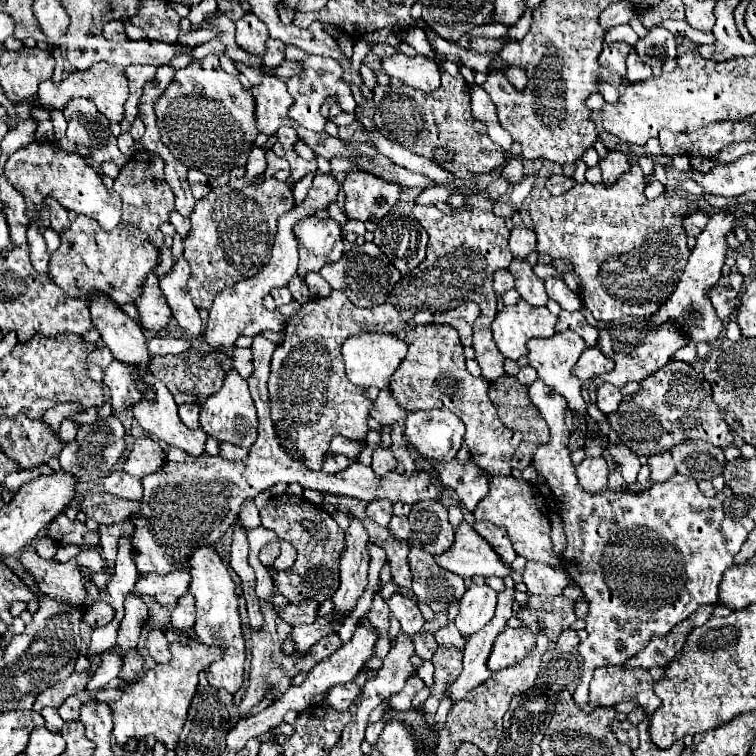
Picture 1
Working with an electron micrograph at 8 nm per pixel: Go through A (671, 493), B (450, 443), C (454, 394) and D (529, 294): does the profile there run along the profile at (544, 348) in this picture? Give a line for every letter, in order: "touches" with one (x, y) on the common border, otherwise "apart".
A: touches (554, 390)
B: apart
C: apart
D: apart

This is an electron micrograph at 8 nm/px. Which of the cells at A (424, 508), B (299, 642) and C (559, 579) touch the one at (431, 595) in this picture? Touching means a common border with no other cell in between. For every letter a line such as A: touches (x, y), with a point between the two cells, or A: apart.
A: touches (422, 550)
B: apart
C: apart

